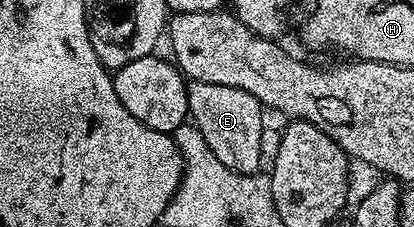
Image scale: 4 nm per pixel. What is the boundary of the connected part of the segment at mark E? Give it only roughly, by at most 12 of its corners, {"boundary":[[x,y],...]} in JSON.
{"boundary":[[189,81],[189,119],[224,166],[262,164],[264,105],[248,90]]}

